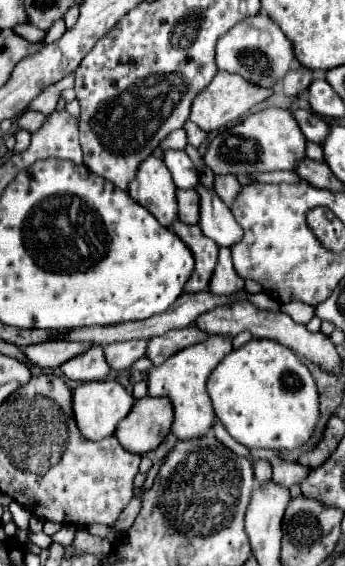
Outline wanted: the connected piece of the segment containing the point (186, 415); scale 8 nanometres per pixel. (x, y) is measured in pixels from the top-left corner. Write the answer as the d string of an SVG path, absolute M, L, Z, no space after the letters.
M214 334L214 336L208 336L202 344L176 352L162 366L150 368L148 394L166 396L172 400L172 406L174 406L172 432L178 436L178 440L202 438L210 432L210 428L214 424L214 410L212 410L212 400L208 396L208 390L206 390L206 380L208 380L212 368L216 364L220 364L228 352L232 352L232 338Z

